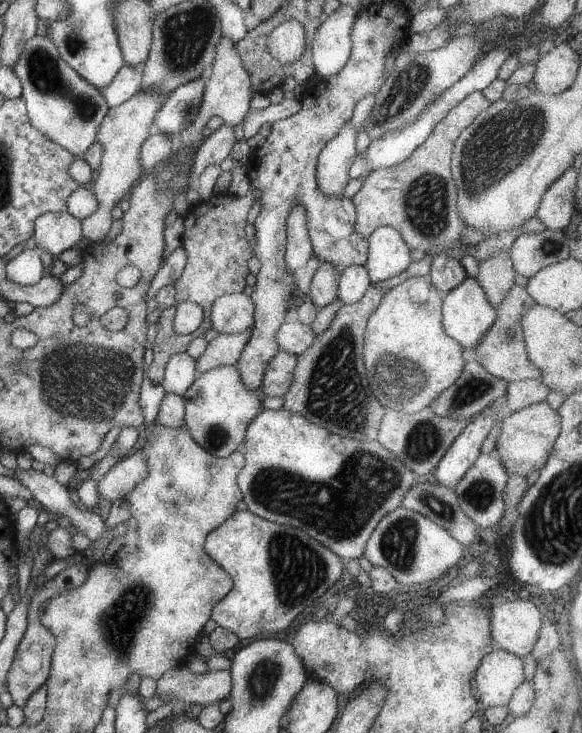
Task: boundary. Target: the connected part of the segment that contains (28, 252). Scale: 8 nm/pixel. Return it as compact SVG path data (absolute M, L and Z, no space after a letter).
M37 247L25 249L4 264L6 279L21 286L35 284L43 276L39 252Z

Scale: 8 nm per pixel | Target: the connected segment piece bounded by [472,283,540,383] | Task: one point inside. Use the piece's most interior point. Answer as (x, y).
(501, 351)

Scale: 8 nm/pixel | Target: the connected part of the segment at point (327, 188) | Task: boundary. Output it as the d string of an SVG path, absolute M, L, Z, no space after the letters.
M351 122L344 123L339 132L318 152L316 164L316 183L318 189L325 196L341 197L341 191L350 179L348 168L357 155L356 152L356 134L358 130L354 130Z

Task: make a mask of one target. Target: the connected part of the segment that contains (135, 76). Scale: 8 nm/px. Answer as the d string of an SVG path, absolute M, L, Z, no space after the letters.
M140 62L136 65L124 64L119 68L113 80L100 91L108 108L125 102L140 90L143 67L144 62Z

